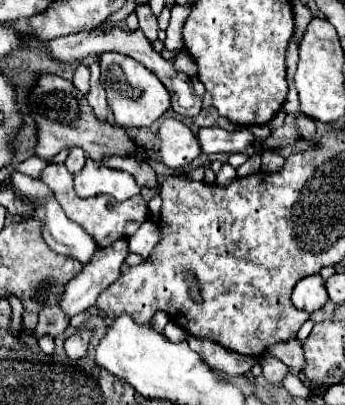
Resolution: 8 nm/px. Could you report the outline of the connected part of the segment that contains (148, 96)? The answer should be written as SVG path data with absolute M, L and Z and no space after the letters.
M106 52L100 56L102 76L100 82L106 90L108 106L114 112L116 124L122 128L138 128L138 126L152 126L168 108L170 108L170 92L162 82L156 78L154 72L146 70L138 60L130 56L122 56L118 52Z

